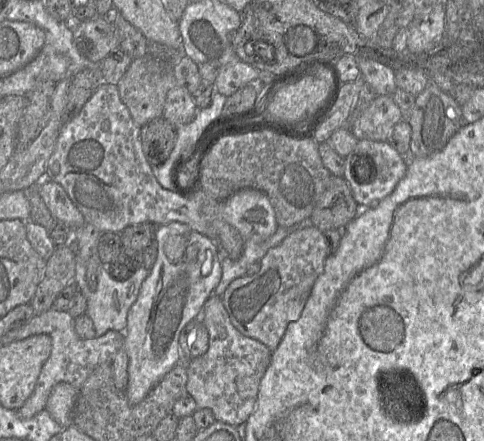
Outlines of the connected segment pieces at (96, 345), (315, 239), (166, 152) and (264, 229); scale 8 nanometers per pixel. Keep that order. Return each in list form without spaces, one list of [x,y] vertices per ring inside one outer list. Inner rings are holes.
[[[52,307],[41,314],[34,315],[21,327],[5,332],[1,338],[1,344],[19,341],[36,334],[49,335],[52,349],[49,358],[42,366],[31,396],[17,411],[23,419],[31,418],[45,408],[52,388],[58,383],[68,383],[74,387],[80,387],[98,365],[112,364],[116,354],[124,348],[125,342],[124,332],[115,330],[109,330],[102,336],[92,339],[81,339],[75,331],[74,318],[67,311],[58,311]]]
[[[307,223],[287,231],[283,240],[260,259],[260,269],[233,280],[221,300],[233,326],[274,351],[288,325],[302,314],[316,279],[324,270],[329,248],[323,232]]]
[[[164,116],[140,127],[143,153],[151,167],[160,166],[169,158],[176,143],[176,129]]]
[[[243,188],[220,202],[221,216],[240,233],[243,239],[269,238],[277,232],[275,210],[264,192]]]

